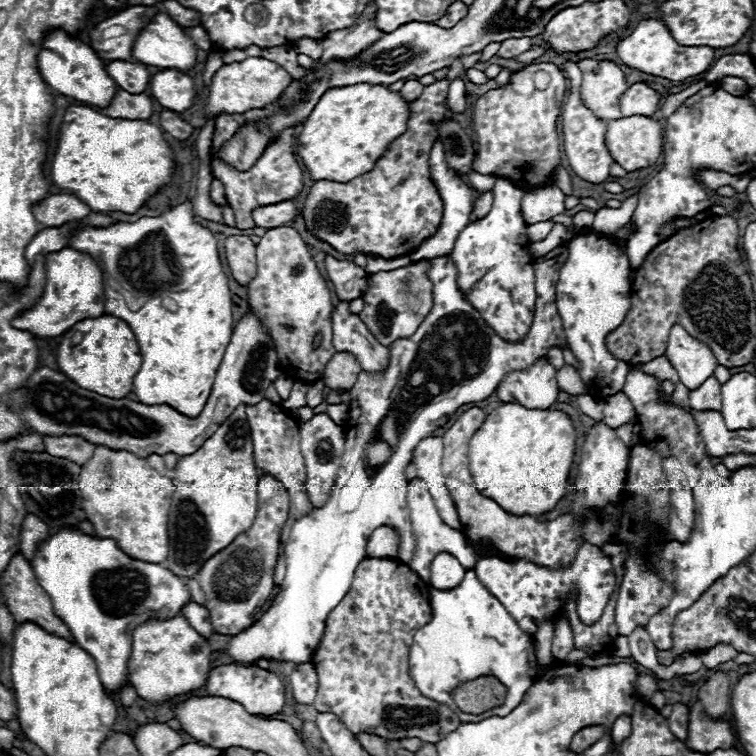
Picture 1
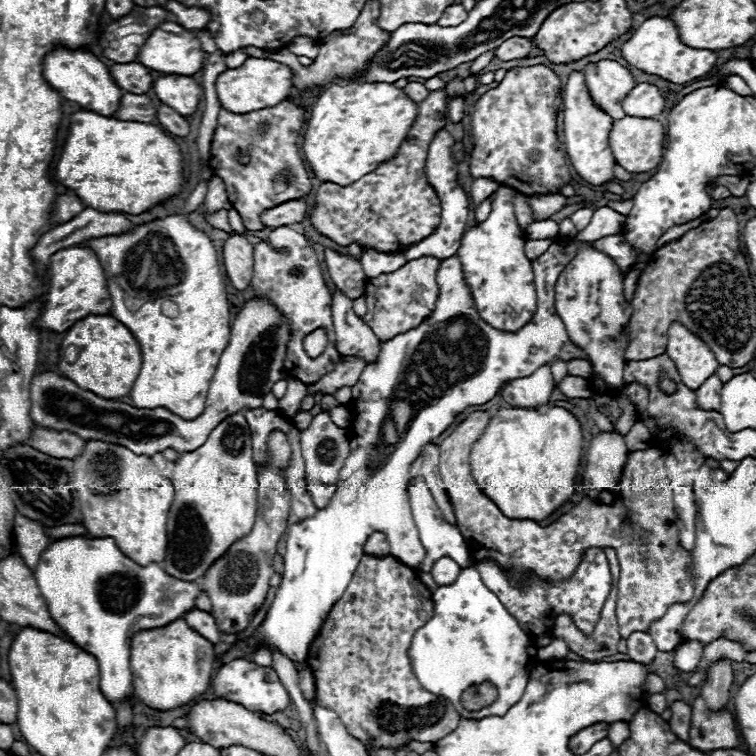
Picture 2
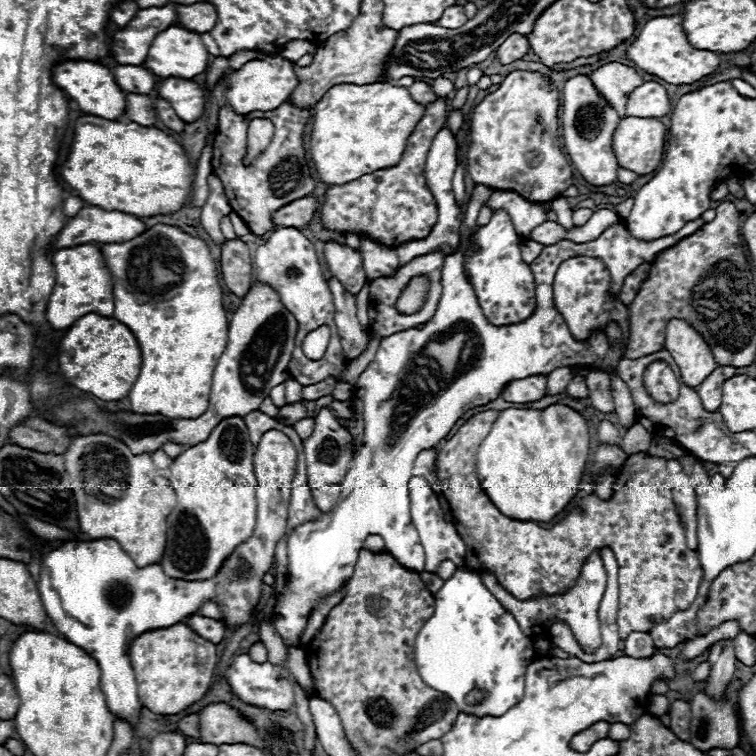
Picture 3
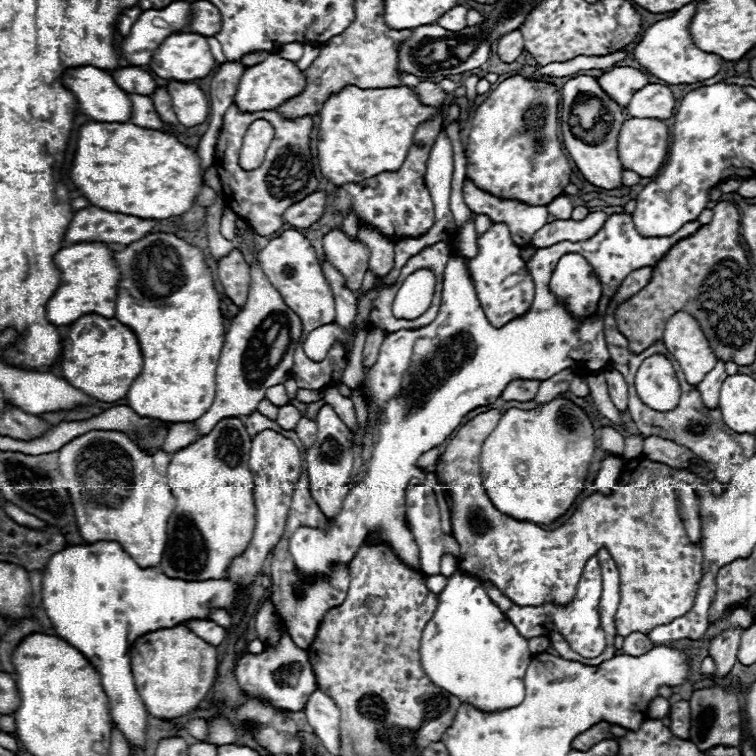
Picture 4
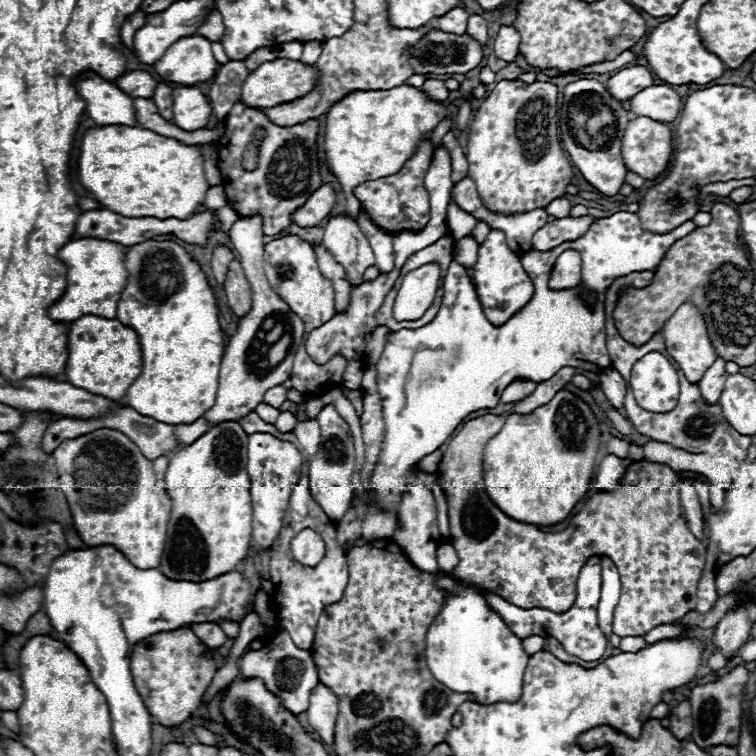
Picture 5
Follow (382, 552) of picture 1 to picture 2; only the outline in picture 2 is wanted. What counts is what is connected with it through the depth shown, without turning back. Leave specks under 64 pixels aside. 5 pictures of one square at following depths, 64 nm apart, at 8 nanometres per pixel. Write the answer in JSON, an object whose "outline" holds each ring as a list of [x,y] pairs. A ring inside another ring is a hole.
{"outline":[[[374,532],[364,544],[364,552],[372,554],[372,556],[388,556],[390,554],[390,546],[388,546],[386,536],[382,532]]]}

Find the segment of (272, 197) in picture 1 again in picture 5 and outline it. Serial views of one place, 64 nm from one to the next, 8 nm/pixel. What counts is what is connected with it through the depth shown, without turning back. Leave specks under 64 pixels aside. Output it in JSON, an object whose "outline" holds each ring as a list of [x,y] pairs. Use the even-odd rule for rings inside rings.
{"outline":[[[238,102],[226,116],[226,130],[218,142],[218,166],[222,172],[222,186],[228,204],[240,214],[250,216],[260,212],[264,216],[264,234],[272,236],[292,224],[292,214],[322,186],[318,160],[318,120],[306,120],[296,126],[274,126],[262,112]],[[256,128],[264,128],[262,148],[258,150],[256,170],[244,170],[244,150],[252,140]]]}

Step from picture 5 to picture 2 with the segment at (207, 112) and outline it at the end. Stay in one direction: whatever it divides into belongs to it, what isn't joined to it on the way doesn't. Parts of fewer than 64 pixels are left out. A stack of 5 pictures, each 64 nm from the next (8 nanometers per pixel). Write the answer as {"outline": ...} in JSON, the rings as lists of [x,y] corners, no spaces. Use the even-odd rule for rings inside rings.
{"outline":[[[164,74],[164,76],[156,78],[152,90],[158,96],[158,100],[162,100],[170,108],[174,108],[184,118],[192,116],[200,106],[202,88],[190,76]]]}

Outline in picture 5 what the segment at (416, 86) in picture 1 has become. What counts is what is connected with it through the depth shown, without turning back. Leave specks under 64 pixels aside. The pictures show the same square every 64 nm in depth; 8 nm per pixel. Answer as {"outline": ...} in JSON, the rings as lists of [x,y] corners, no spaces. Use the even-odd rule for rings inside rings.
{"outline":[[[426,80],[424,84],[422,84],[422,90],[430,96],[430,98],[434,98],[434,100],[446,100],[448,98],[448,88],[444,86],[444,80]]]}

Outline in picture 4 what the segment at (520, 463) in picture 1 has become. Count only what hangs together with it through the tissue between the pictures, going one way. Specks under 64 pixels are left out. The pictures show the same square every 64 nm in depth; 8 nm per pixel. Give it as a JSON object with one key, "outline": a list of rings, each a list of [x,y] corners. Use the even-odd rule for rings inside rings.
{"outline":[[[556,396],[534,410],[512,408],[482,444],[482,486],[502,514],[534,524],[550,524],[566,514],[582,494],[594,448],[596,436],[588,414],[568,398]]]}

